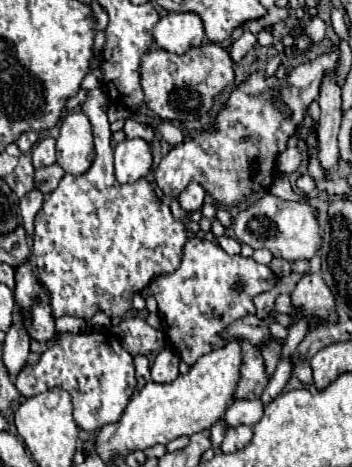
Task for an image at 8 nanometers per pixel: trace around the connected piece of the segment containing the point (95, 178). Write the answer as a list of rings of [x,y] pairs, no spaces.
[[[103,86],[89,90],[83,102],[83,112],[93,126],[95,136],[95,160],[93,166],[81,174],[65,174],[57,190],[45,196],[43,208],[35,218],[33,234],[33,262],[39,270],[39,280],[51,294],[51,310],[55,318],[75,316],[89,320],[95,312],[105,312],[107,316],[123,316],[137,292],[141,292],[155,276],[173,272],[181,260],[181,248],[187,240],[185,226],[177,222],[167,204],[163,204],[153,186],[141,178],[134,184],[121,186],[113,176],[113,148],[111,130],[105,106],[109,104],[107,90]]]

